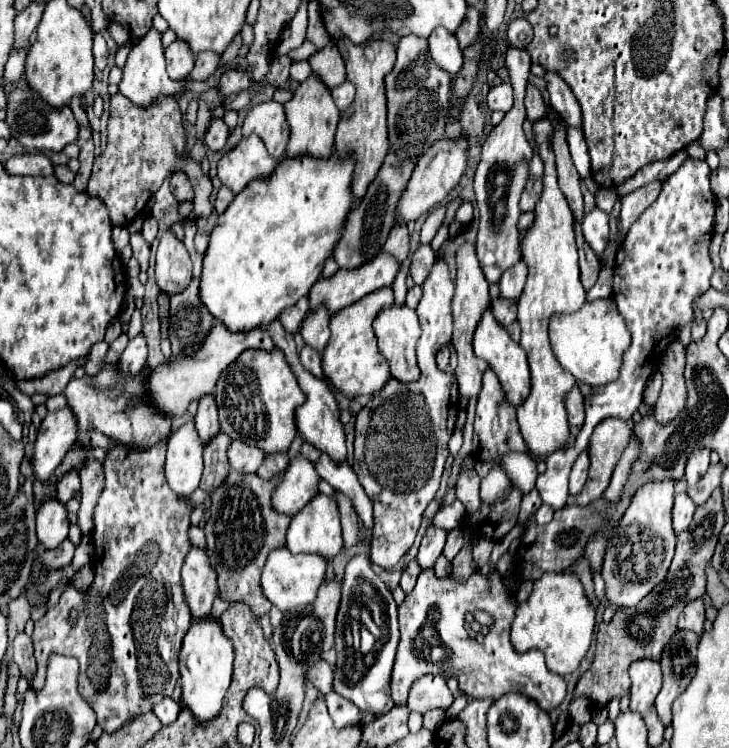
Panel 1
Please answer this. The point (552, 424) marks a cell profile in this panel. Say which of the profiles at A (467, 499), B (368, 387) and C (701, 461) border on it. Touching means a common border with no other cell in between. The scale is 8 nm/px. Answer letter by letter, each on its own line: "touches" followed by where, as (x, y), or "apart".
A: apart
B: apart
C: apart

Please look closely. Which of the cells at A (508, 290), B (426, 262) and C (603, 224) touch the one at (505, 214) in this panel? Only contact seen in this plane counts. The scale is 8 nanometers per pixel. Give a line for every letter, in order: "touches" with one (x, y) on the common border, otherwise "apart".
A: touches (507, 269)
B: apart
C: apart

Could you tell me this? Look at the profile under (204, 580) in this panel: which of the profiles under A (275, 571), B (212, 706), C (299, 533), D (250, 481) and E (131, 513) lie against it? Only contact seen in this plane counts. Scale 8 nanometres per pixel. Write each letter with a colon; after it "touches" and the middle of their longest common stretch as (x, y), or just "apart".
A: apart
B: touches (201, 617)
C: apart
D: touches (213, 570)
E: touches (181, 586)

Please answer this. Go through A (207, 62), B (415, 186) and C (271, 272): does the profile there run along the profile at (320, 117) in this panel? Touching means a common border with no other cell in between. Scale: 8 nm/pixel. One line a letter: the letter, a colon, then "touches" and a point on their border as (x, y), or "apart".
A: apart
B: apart
C: touches (309, 156)

